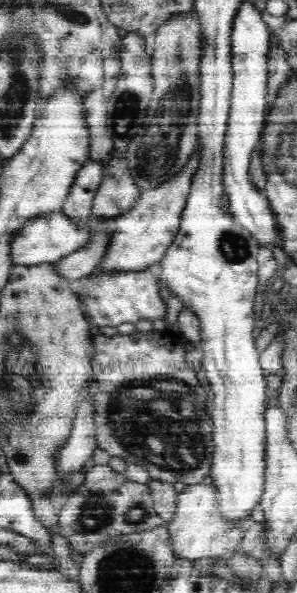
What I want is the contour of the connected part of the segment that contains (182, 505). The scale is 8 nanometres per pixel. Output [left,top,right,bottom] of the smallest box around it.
[166,484,246,560]

